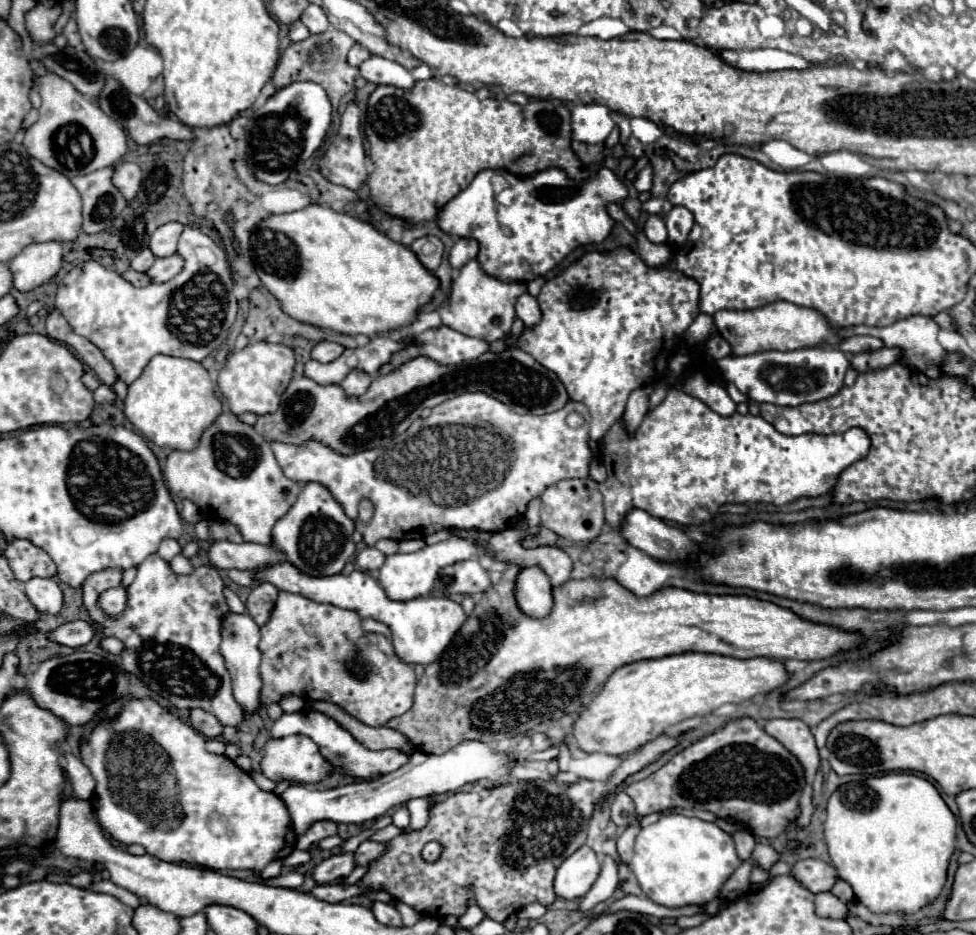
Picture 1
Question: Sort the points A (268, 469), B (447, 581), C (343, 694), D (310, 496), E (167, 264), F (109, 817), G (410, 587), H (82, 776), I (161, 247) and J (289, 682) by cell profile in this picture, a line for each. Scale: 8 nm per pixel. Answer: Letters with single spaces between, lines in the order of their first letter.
A
B
C J
D
E
F
G
H
I

